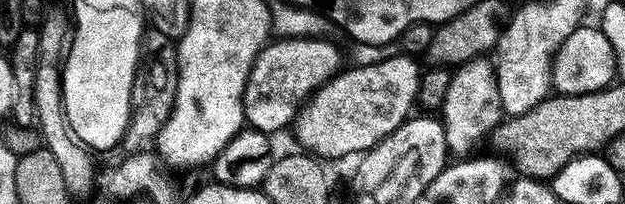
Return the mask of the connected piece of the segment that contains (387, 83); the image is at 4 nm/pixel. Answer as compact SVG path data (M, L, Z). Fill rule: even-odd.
M399 53L386 57L382 61L367 62L362 67L347 68L339 72L332 81L326 82L305 106L296 121L298 133L302 137L308 136L307 150L319 158L338 159L352 153L360 155L383 141L389 134L405 122L413 112L413 105L417 104L418 94L424 80L422 67L415 62L413 56Z

